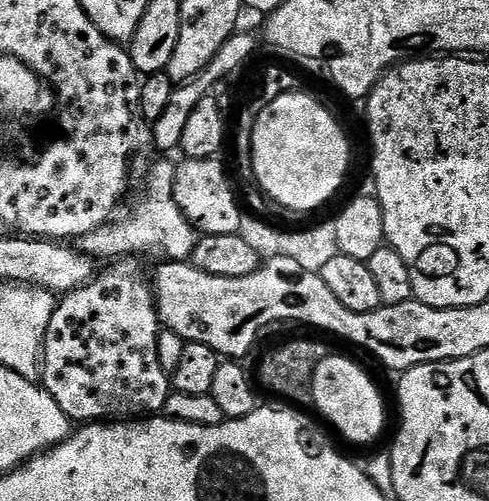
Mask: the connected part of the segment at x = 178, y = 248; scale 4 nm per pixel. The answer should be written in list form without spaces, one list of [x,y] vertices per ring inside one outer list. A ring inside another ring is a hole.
[[[161,161],[157,165],[157,169],[153,169],[149,173],[149,182],[145,185],[145,194],[137,201],[137,206],[133,209],[133,214],[130,217],[125,217],[114,220],[112,223],[105,225],[101,229],[91,231],[87,235],[79,238],[80,252],[84,253],[87,257],[100,259],[100,257],[113,257],[109,259],[127,259],[132,255],[141,255],[137,253],[162,253],[162,258],[169,261],[183,261],[188,262],[193,256],[195,251],[195,243],[198,239],[197,228],[186,219],[183,211],[179,211],[179,203],[175,203],[175,191],[172,184],[167,183],[166,175],[172,174],[175,169],[174,162]]]

